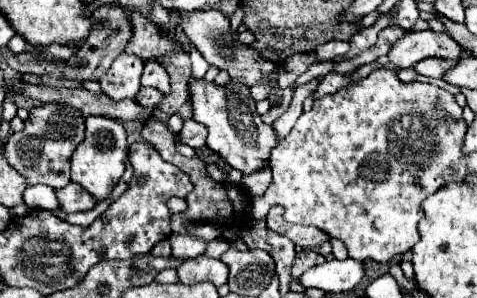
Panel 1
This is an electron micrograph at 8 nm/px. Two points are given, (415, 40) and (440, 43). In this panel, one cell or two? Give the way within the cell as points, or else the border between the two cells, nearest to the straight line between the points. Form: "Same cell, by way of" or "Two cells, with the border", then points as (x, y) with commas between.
Same cell, by way of (429, 38)

